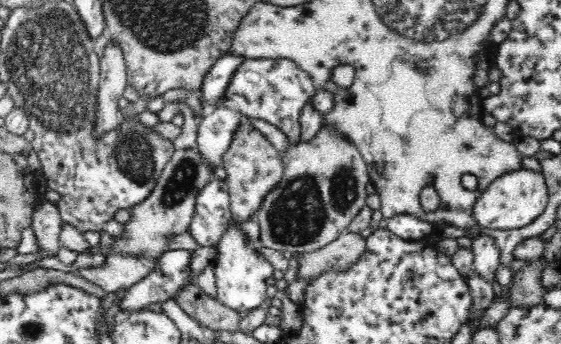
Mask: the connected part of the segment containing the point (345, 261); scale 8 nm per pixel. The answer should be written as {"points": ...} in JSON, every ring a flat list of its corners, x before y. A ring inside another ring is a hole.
{"points":[[344,232,321,250,297,255,301,264,297,278,305,278,311,284,325,270,347,270,364,250,365,238]]}

